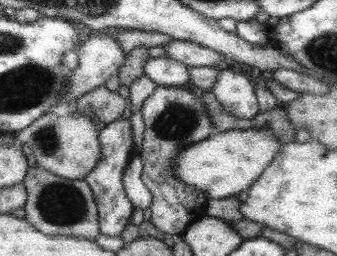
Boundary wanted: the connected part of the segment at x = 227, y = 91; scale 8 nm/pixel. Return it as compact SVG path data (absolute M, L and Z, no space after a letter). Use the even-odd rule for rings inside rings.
M225 66L218 68L218 71L212 88L208 90L214 94L216 103L228 114L252 119L259 111L252 82L244 75L232 73Z

